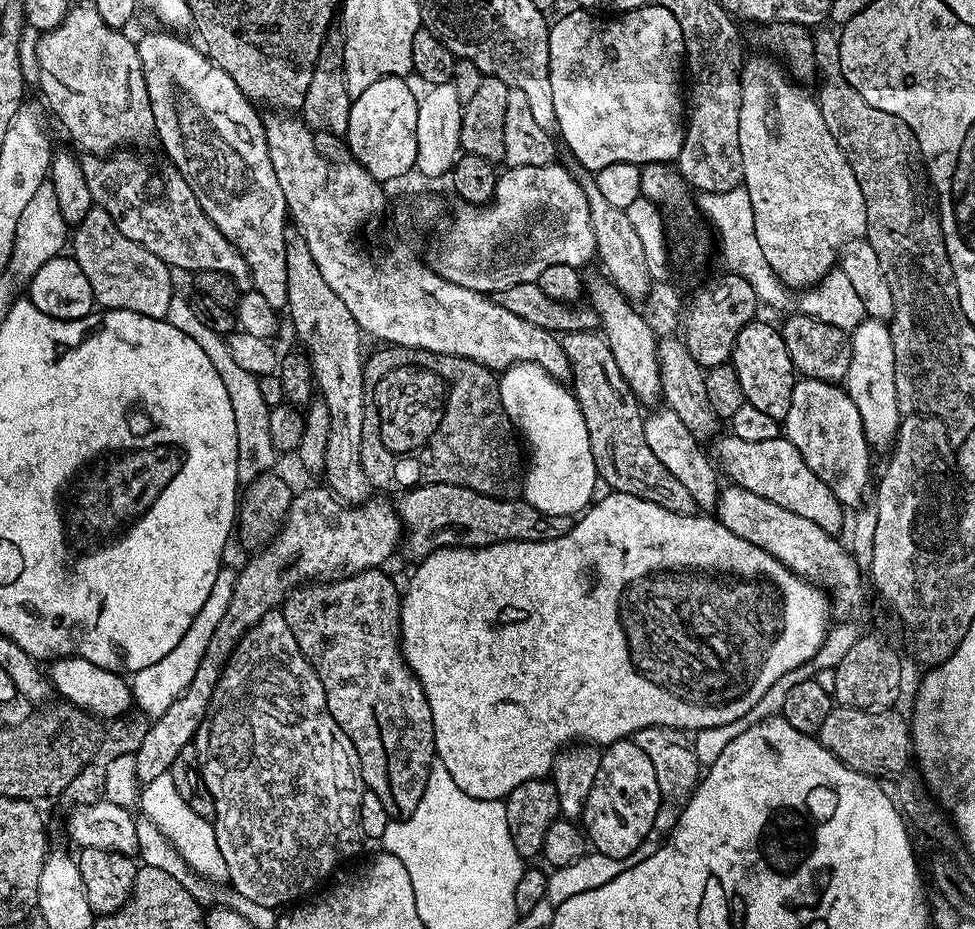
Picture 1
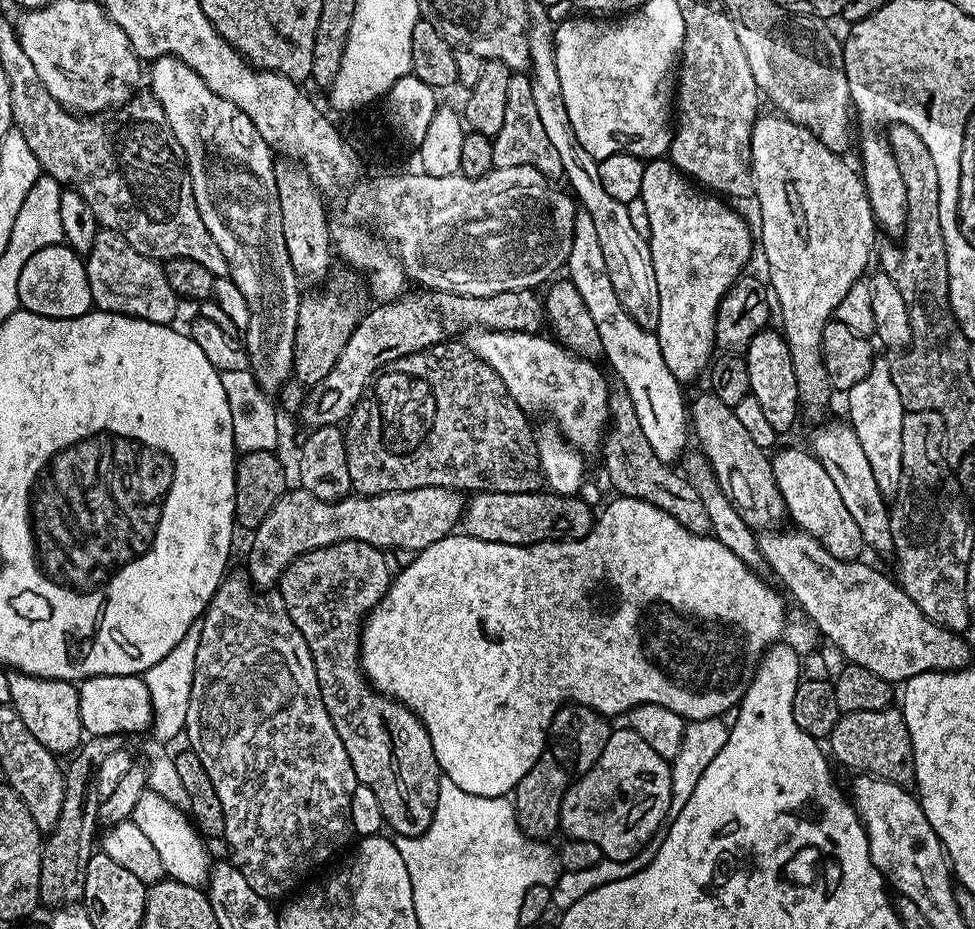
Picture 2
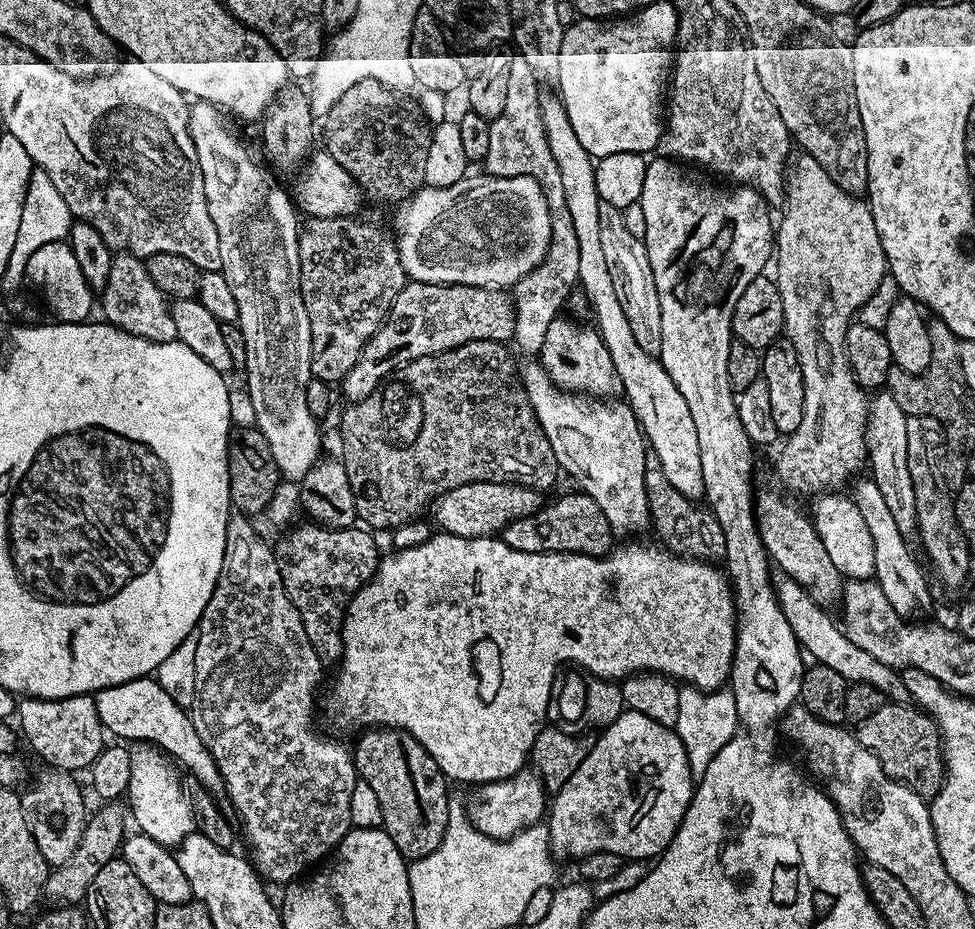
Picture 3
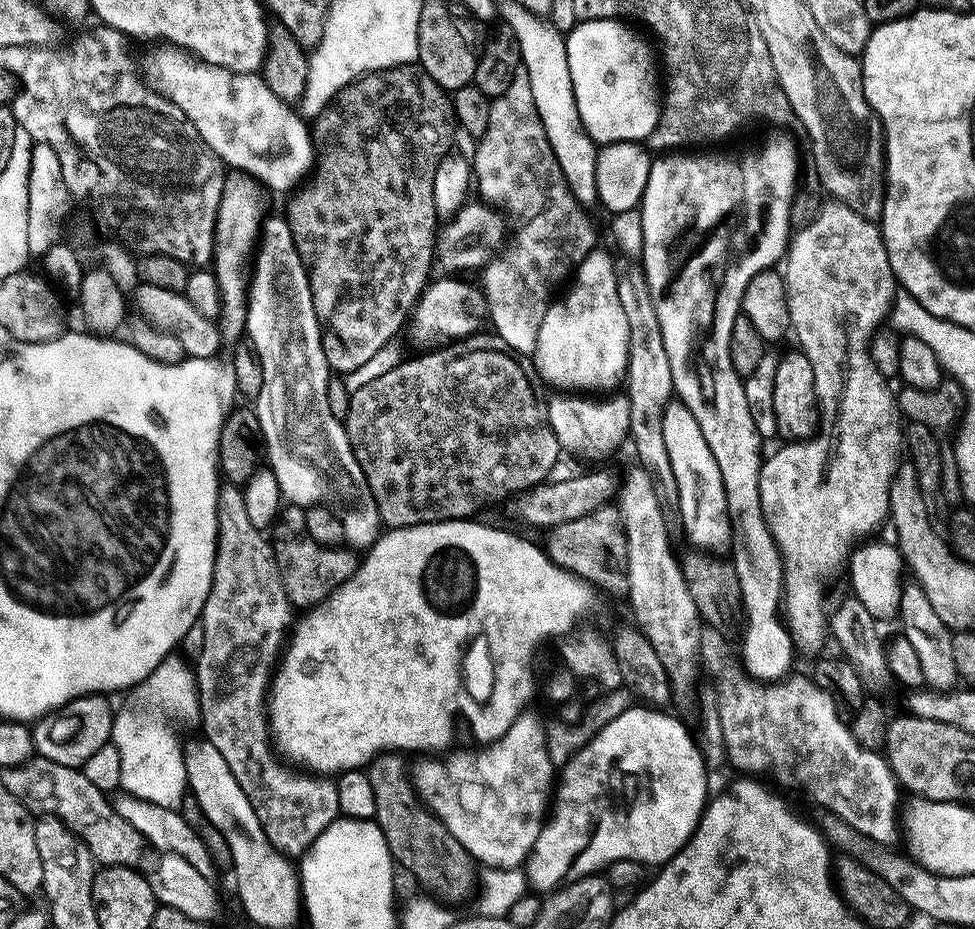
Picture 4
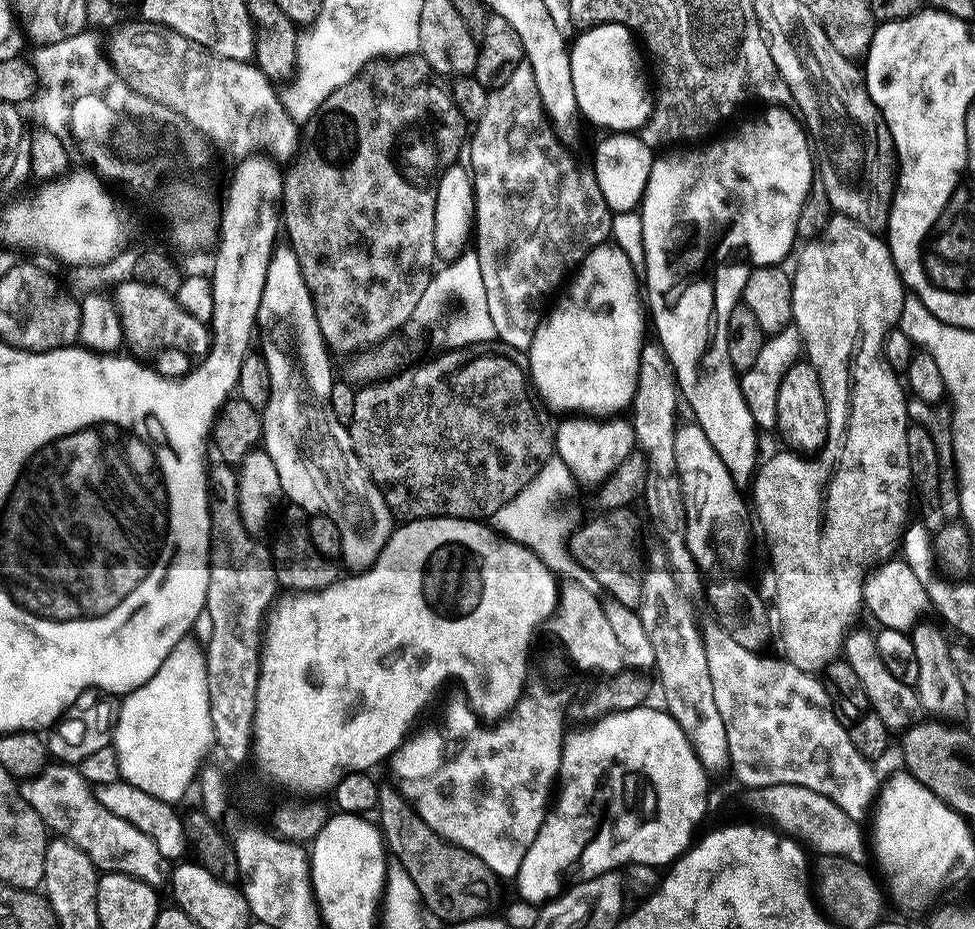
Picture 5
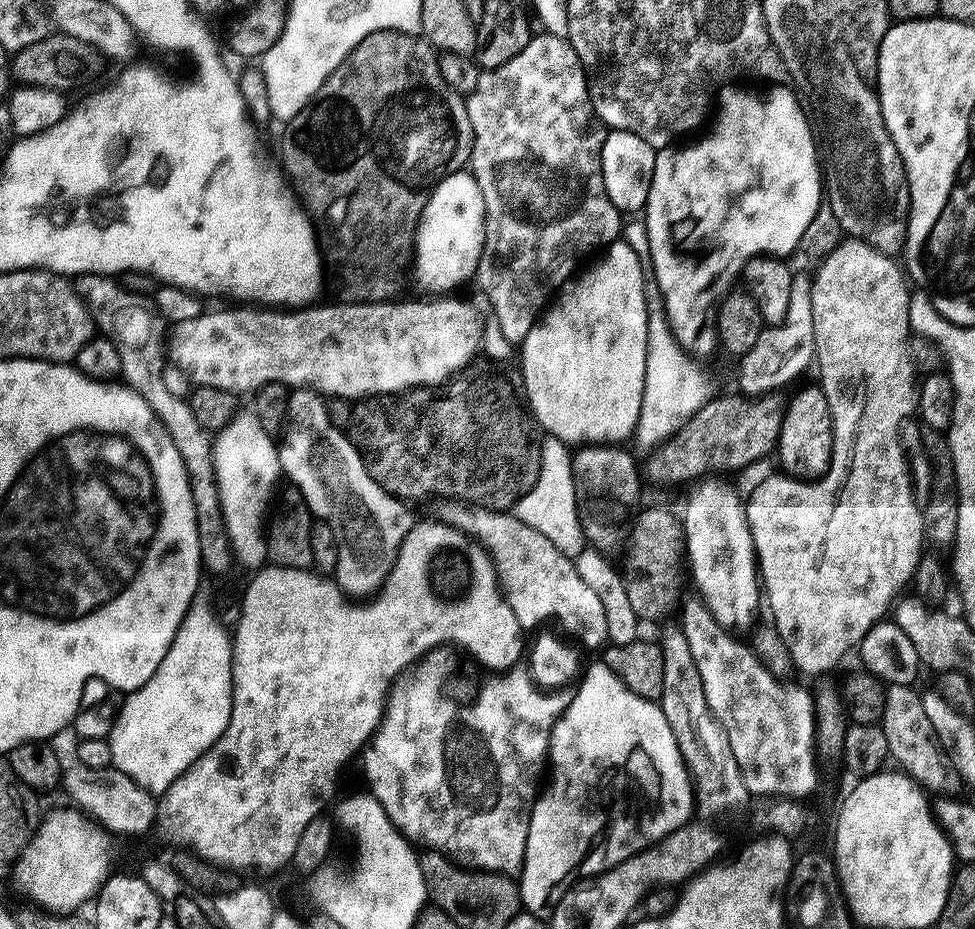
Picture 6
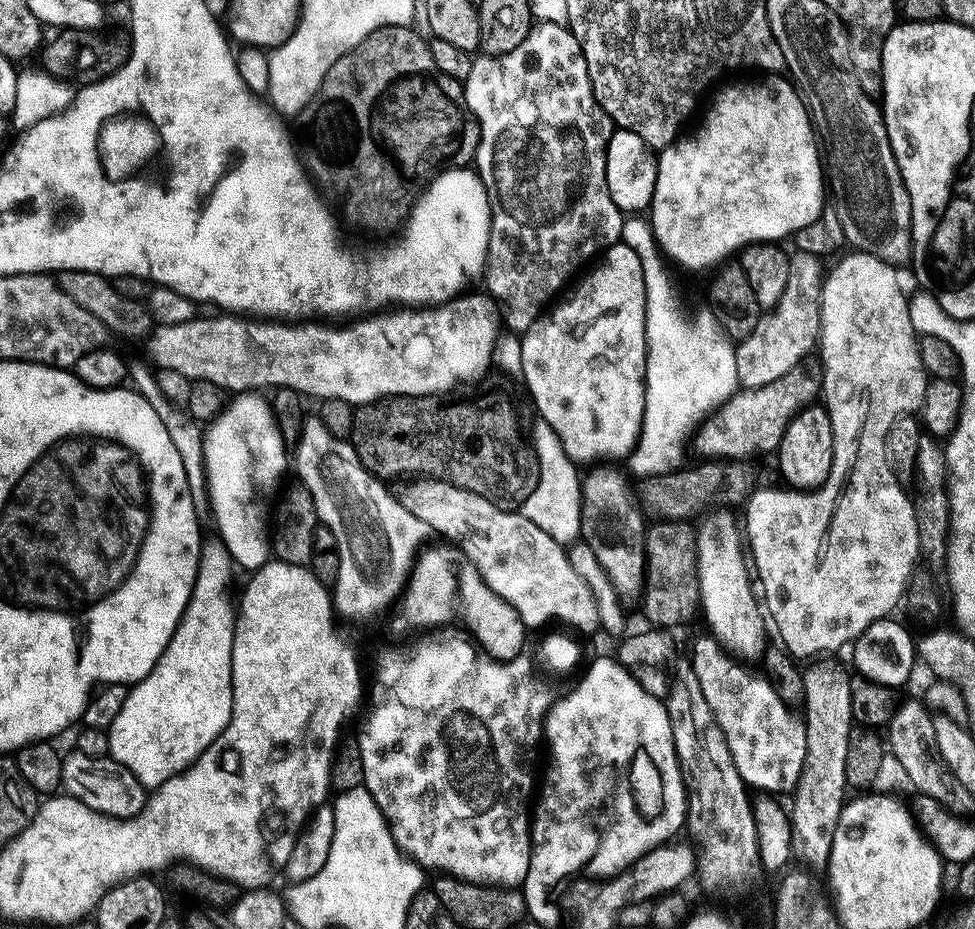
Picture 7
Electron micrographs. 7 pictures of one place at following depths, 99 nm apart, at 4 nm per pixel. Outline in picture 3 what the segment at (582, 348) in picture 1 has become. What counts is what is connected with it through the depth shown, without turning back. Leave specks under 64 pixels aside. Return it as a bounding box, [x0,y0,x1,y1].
[646,466,726,562]

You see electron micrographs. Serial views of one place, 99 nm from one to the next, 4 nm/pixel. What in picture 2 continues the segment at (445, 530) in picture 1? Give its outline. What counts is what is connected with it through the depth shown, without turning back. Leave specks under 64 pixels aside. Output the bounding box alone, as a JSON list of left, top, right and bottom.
[462,490,594,544]

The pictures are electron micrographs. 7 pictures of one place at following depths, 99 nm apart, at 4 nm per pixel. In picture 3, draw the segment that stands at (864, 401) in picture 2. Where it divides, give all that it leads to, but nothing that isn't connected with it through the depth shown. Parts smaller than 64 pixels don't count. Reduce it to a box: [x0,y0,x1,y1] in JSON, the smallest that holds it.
[866,390,917,538]

